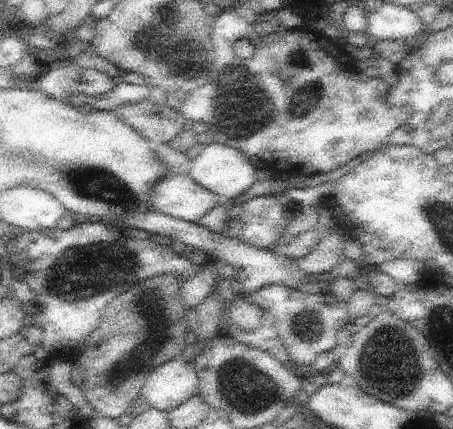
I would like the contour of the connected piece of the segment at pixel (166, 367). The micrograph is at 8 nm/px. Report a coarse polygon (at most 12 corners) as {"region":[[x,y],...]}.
{"region":[[180,356],[151,371],[143,396],[172,411],[199,390],[195,363]]}

